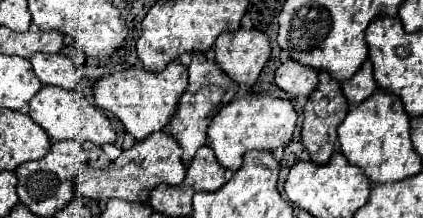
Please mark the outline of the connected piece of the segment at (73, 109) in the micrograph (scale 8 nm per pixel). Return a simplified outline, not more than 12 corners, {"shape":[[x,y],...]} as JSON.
{"shape":[[43,86],[29,116],[51,140],[115,142],[99,108],[73,90]]}

